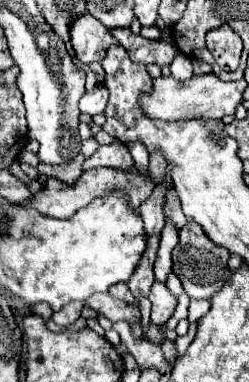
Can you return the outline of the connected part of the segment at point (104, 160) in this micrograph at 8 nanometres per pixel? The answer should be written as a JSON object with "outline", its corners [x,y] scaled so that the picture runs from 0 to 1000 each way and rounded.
{"outline":[[[462,369],[446,380],[414,380],[398,385],[357,416],[341,416],[333,442],[382,442],[382,437],[462,437],[462,442],[526,442],[534,437],[534,416],[526,401],[510,390],[502,374]]]}

